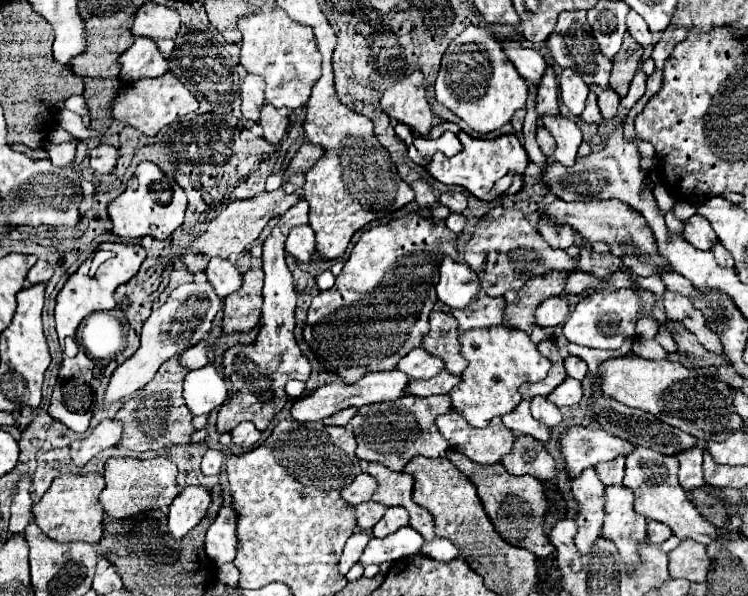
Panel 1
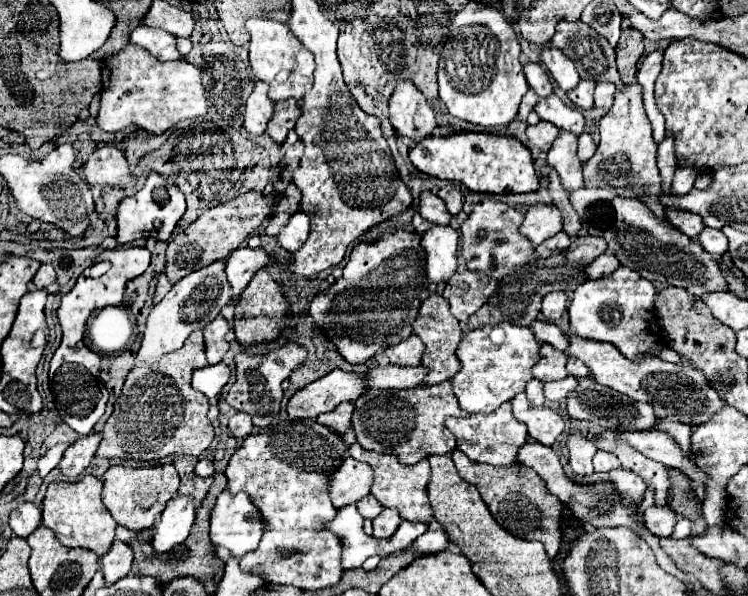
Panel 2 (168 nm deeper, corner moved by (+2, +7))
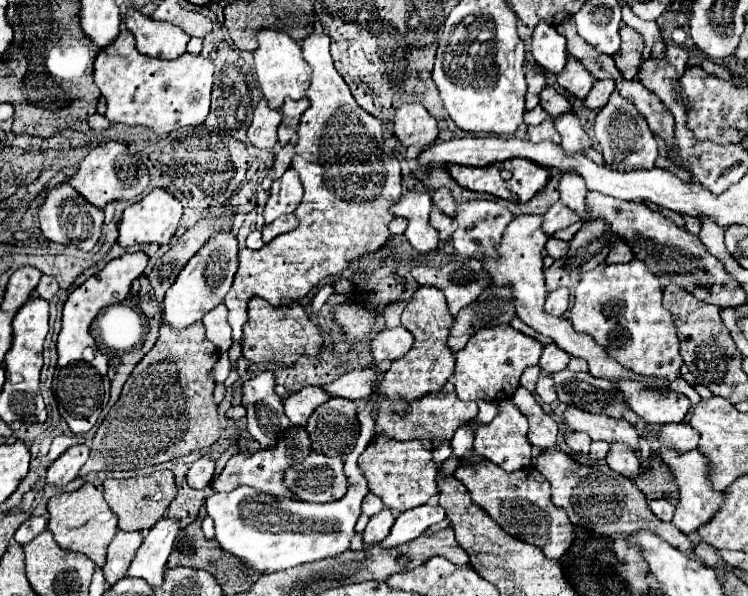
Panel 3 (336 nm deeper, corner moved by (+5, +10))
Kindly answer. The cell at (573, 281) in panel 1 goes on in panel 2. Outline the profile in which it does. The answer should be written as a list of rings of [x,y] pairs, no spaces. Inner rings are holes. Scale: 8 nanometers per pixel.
[[[606,251],[596,261],[592,261],[592,265],[588,265],[586,275],[588,275],[588,279],[600,279],[600,277],[606,277],[606,275],[614,273],[618,269],[618,265],[620,265],[620,261],[616,259],[616,255]]]

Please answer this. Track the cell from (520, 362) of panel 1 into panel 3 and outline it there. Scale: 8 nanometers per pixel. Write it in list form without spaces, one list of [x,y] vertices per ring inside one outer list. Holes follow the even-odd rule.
[[[509,324],[477,330],[477,334],[469,338],[467,346],[457,352],[457,366],[453,374],[457,398],[473,402],[501,402],[505,398],[511,398],[519,388],[519,376],[525,368],[535,366],[539,362],[541,350],[541,342],[521,334],[519,330],[513,330]]]

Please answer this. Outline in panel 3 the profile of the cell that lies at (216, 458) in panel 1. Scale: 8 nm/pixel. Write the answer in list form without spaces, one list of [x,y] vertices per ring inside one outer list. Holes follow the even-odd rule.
[[[199,458],[197,462],[193,462],[193,466],[187,472],[187,484],[191,488],[203,490],[205,486],[211,484],[213,472],[215,472],[215,462],[209,458]]]

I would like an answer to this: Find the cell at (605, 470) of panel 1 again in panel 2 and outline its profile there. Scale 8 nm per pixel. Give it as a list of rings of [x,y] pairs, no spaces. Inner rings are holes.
[[[598,451],[598,453],[594,455],[594,471],[610,471],[610,469],[614,469],[616,465],[620,465],[620,461],[618,461],[612,453]]]

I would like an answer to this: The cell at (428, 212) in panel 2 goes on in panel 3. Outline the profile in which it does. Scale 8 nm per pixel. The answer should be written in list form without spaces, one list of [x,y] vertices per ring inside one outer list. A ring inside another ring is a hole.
[[[437,206],[431,208],[431,224],[435,226],[435,230],[441,232],[441,242],[447,242],[453,234],[453,230],[457,228],[457,222],[453,222],[451,216],[441,214],[441,210],[437,210]]]

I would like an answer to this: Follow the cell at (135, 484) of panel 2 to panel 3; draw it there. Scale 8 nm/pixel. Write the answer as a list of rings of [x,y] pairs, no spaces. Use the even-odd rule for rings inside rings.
[[[159,470],[147,476],[133,476],[133,478],[107,478],[103,482],[103,496],[109,504],[109,508],[119,518],[119,530],[143,530],[151,528],[161,516],[165,516],[165,510],[169,502],[177,496],[175,476],[171,470]]]

